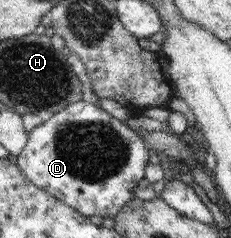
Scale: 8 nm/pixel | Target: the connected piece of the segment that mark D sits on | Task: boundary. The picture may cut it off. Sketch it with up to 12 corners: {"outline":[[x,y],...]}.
{"outline":[[80,101],[17,158],[82,215],[114,219],[150,159],[143,137]]}

